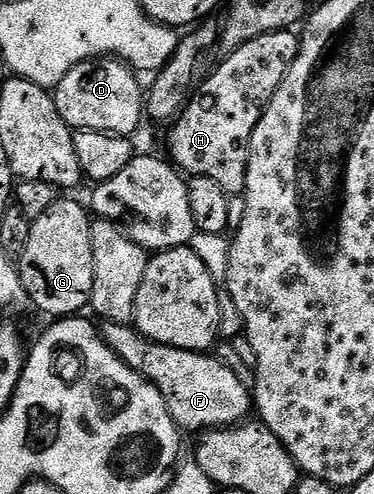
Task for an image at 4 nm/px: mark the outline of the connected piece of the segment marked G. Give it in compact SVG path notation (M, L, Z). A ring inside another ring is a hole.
M60 197L30 225L28 245L16 260L26 298L50 317L74 317L90 307L92 297L92 215L74 199Z

